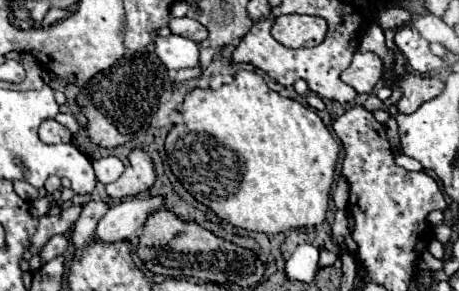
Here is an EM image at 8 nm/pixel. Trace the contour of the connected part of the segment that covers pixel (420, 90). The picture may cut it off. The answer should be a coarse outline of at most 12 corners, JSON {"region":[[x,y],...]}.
{"region":[[391,77],[403,97],[397,111],[415,113],[443,91],[437,77]]}

